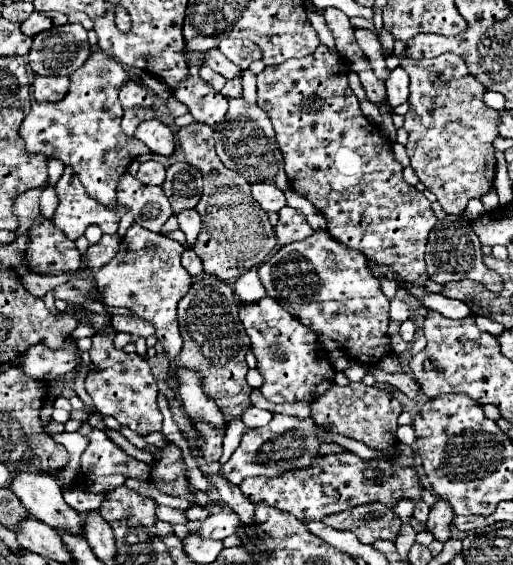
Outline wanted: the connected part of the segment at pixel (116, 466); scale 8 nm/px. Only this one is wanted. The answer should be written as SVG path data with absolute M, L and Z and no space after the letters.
M83 422L79 434L89 438L89 446L81 456L81 472L85 476L109 476L109 474L125 474L129 478L149 478L149 466L125 454L119 446L115 446L105 432L91 428Z

